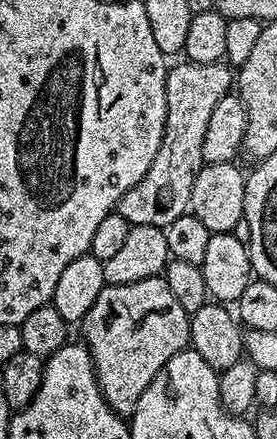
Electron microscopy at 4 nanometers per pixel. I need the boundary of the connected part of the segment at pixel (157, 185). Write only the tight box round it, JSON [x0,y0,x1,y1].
[118,61,233,227]

